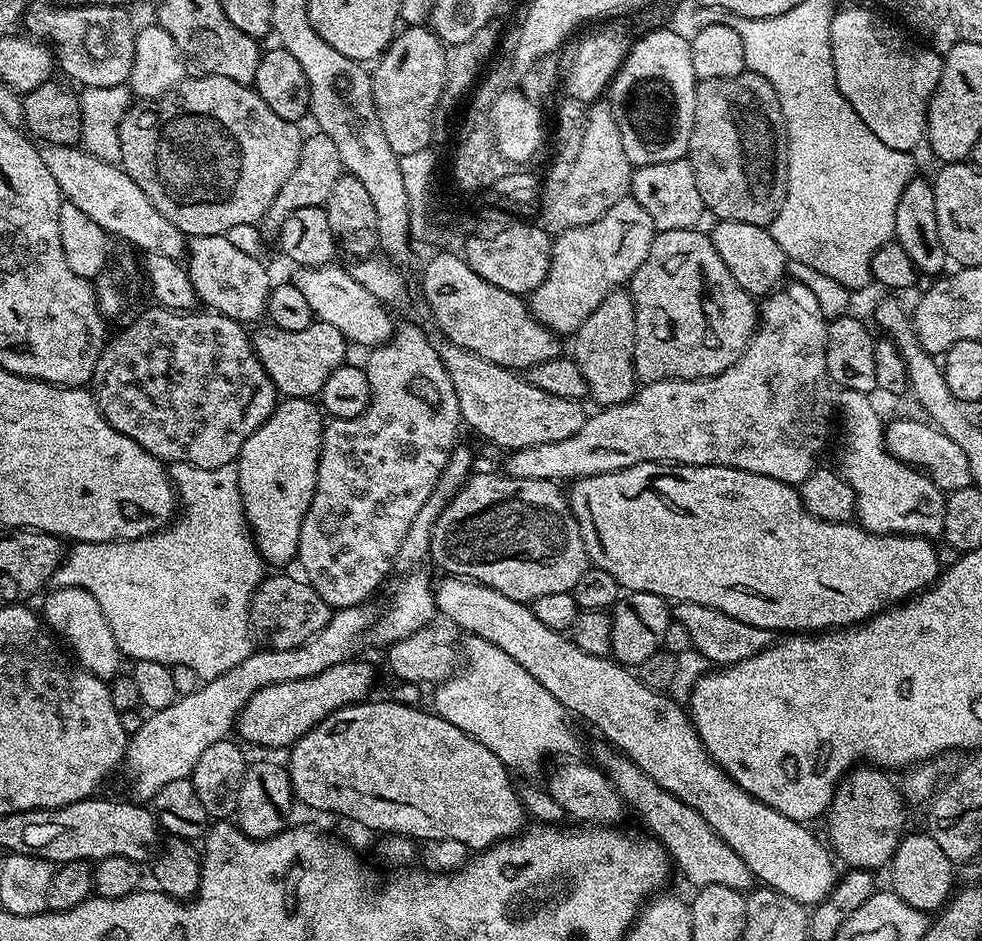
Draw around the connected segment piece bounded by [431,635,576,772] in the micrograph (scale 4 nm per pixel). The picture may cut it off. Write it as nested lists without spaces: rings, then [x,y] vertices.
[[[469,635],[467,639],[464,648],[462,644],[462,667],[453,672],[447,680],[441,680],[439,684],[435,685],[436,697],[433,698],[431,707],[436,715],[441,716],[446,722],[458,726],[458,730],[470,734],[478,742],[482,742],[482,746],[486,746],[486,750],[490,750],[510,770],[516,771],[517,768],[520,772],[536,772],[540,768],[540,763],[544,760],[544,755],[552,756],[555,752],[574,751],[576,748],[576,732],[568,725],[569,713],[560,705],[558,698],[554,698],[554,694],[550,694],[550,690],[546,690],[546,686],[542,686],[542,682],[538,682],[538,678],[534,678],[534,674],[530,674],[530,670],[526,670],[526,666],[518,666],[518,662],[514,662],[514,658],[510,658],[510,654],[506,654],[506,650],[498,650],[498,646],[494,646],[494,642],[486,642],[486,638],[473,635]]]

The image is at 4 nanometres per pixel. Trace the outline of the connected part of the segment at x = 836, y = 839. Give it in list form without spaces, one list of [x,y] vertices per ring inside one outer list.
[[[856,766],[836,786],[832,805],[828,807],[828,836],[830,848],[845,860],[848,868],[877,870],[891,865],[896,848],[906,835],[904,828],[904,793],[891,780],[889,773],[875,766]]]

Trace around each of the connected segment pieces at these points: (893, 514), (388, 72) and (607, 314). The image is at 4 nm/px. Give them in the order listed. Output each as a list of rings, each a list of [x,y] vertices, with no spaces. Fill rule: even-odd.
[[[841,389],[836,396],[838,409],[838,471],[855,491],[857,521],[868,532],[910,538],[938,538],[944,533],[946,494],[921,470],[898,459],[884,442],[884,420],[872,402],[873,397],[862,391]]]
[[[408,26],[403,30],[371,69],[372,93],[382,122],[382,134],[386,134],[390,150],[399,157],[417,153],[433,143],[432,115],[440,104],[446,78],[444,41],[428,26]]]
[[[616,288],[602,302],[598,310],[582,322],[571,341],[571,359],[576,361],[582,378],[588,383],[588,396],[597,400],[597,405],[609,406],[624,404],[638,391],[638,377],[634,366],[634,338],[636,337],[636,319],[631,291]]]

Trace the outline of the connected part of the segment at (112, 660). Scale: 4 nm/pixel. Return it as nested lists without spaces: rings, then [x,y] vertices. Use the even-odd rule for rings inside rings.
[[[53,588],[47,594],[42,611],[45,625],[67,645],[81,668],[105,682],[111,681],[121,671],[122,657],[118,642],[114,642],[114,630],[110,630],[110,622],[106,622],[106,614],[98,606],[98,598],[84,588]]]

